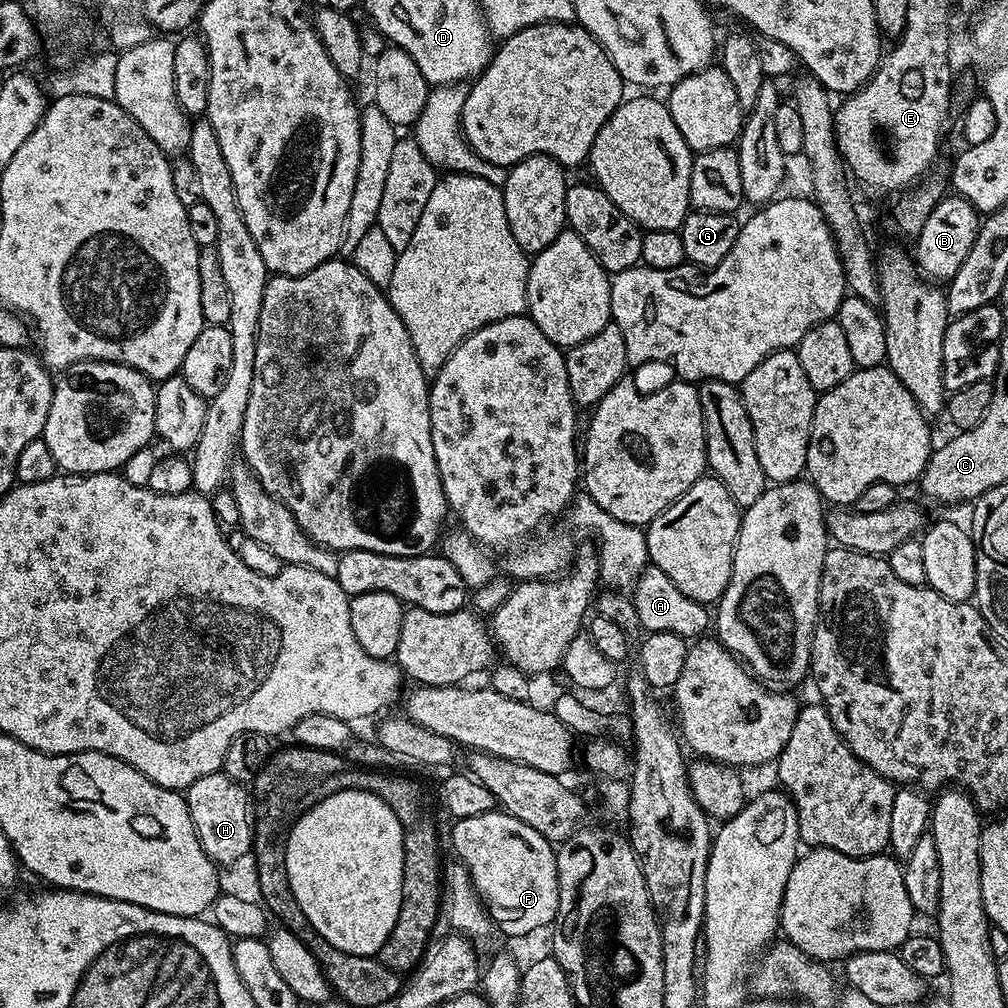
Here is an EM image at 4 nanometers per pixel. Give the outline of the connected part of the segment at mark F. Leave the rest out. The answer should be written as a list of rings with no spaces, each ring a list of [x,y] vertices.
[[[493,810],[453,821],[450,840],[455,856],[467,866],[472,885],[489,915],[505,937],[521,936],[555,921],[560,887],[553,843],[533,827],[503,810]]]

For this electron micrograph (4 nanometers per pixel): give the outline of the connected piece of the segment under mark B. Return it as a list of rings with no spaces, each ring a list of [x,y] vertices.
[[[955,194],[945,195],[934,206],[934,210],[930,210],[930,214],[924,219],[920,235],[914,240],[916,267],[929,281],[947,282],[954,274],[958,274],[958,266],[962,266],[966,254],[970,254],[970,246],[974,246],[981,219],[981,213],[977,212],[974,205]]]

